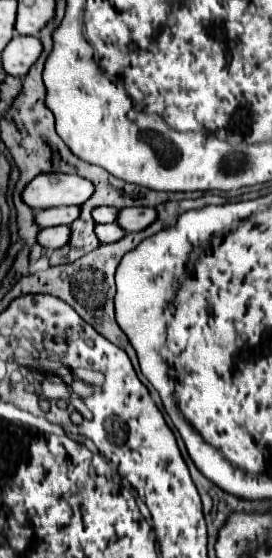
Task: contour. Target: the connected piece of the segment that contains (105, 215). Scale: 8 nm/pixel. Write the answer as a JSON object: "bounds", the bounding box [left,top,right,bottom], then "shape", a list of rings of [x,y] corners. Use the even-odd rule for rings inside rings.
{"bounds":[94,207,118,223],"shape":[[[98,207],[94,209],[94,221],[96,223],[114,223],[118,217],[116,207]]]}

